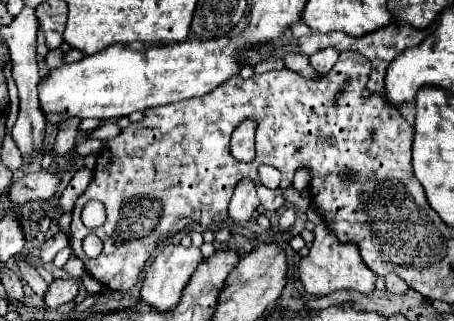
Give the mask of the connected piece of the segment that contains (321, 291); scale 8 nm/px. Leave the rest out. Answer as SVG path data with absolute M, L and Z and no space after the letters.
M318 224L314 228L314 244L308 256L300 258L298 274L304 290L314 296L326 296L330 292L346 290L346 288L356 290L360 294L370 294L376 282L376 274L362 264L362 258L358 256L358 248L354 248L354 244L338 244L338 240L334 240L334 234L326 228L326 224Z

